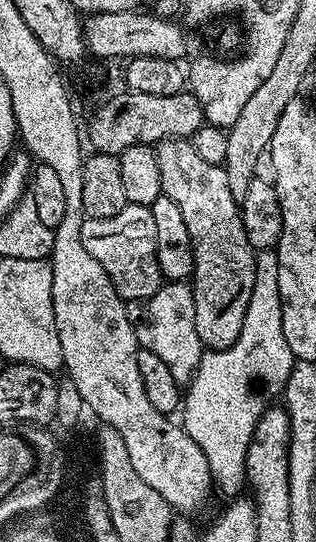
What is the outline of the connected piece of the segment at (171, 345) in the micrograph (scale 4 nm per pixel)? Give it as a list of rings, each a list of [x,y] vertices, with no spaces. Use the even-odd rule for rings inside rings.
[[[183,281],[164,282],[157,293],[153,293],[153,297],[138,300],[134,305],[128,306],[127,316],[131,318],[140,348],[157,353],[157,357],[161,357],[161,361],[169,365],[169,373],[173,373],[179,384],[190,383],[205,350],[201,337],[197,337],[190,286]]]

